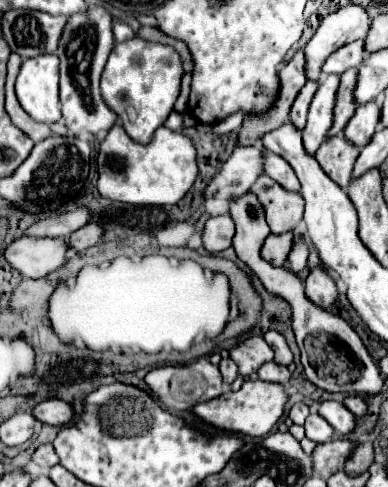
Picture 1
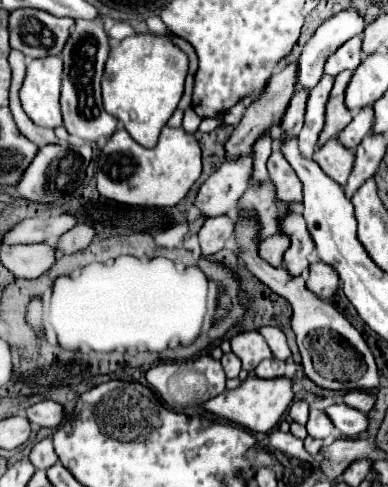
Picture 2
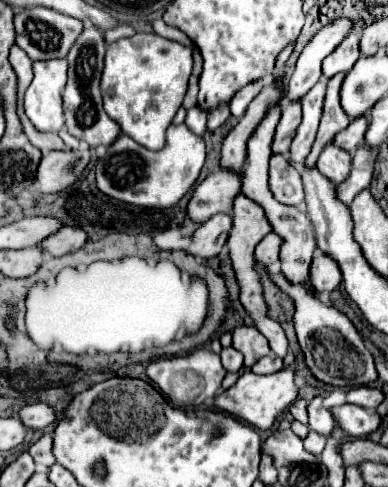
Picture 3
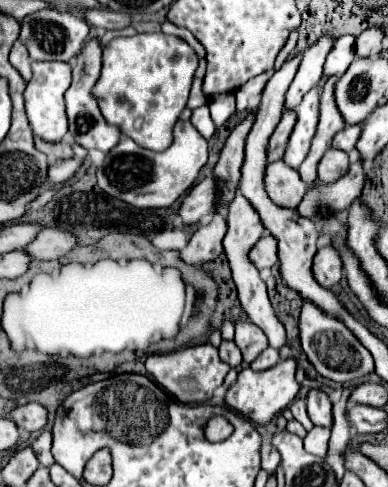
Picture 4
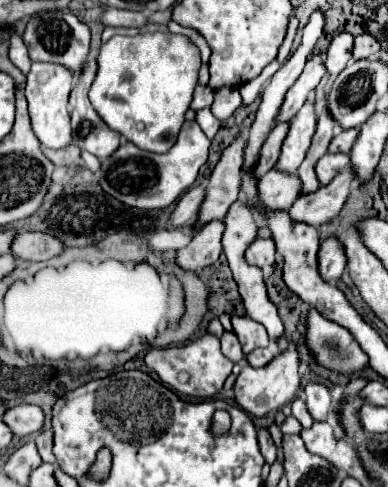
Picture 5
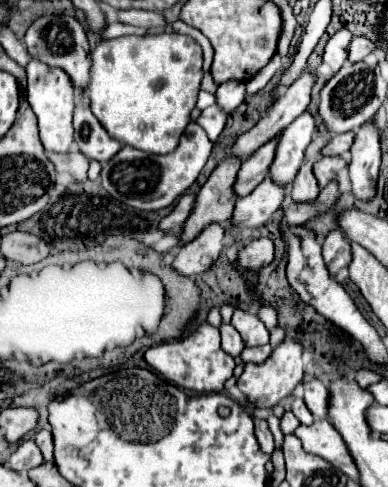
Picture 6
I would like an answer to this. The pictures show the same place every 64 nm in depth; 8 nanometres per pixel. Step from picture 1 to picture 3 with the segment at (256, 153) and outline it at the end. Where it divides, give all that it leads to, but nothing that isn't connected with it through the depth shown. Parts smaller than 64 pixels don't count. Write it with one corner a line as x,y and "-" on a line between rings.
230,168
212,172
194,190
188,202
188,214
194,222
206,222
214,214
232,212
232,202
242,190
242,174

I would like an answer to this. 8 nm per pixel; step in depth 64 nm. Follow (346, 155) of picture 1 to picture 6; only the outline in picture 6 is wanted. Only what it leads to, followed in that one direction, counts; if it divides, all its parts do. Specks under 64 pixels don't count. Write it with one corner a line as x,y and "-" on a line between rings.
322,156
314,164
314,176
316,176
320,188
324,188
328,182
332,182
336,178
336,174
346,166
348,166
348,162
340,156

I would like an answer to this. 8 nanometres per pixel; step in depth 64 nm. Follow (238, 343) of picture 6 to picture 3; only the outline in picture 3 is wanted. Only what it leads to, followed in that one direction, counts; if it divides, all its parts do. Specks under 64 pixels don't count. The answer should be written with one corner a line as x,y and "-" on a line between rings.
232,346
224,348
220,356
222,356
222,366
226,368
226,372
238,372
242,368
242,356

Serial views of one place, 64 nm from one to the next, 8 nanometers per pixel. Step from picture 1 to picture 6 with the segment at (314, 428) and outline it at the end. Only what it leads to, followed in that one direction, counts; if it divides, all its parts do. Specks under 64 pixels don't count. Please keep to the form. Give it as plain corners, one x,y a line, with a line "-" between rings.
322,380
304,382
304,402
308,410
314,414
314,418
328,416
328,400
330,400
330,394

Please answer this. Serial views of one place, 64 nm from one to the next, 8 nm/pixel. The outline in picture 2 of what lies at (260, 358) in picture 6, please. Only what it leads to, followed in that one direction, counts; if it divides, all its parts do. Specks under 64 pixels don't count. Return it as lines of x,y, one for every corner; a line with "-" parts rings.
270,358
270,360
260,362
254,372
258,378
280,378
280,376
284,376
284,362

